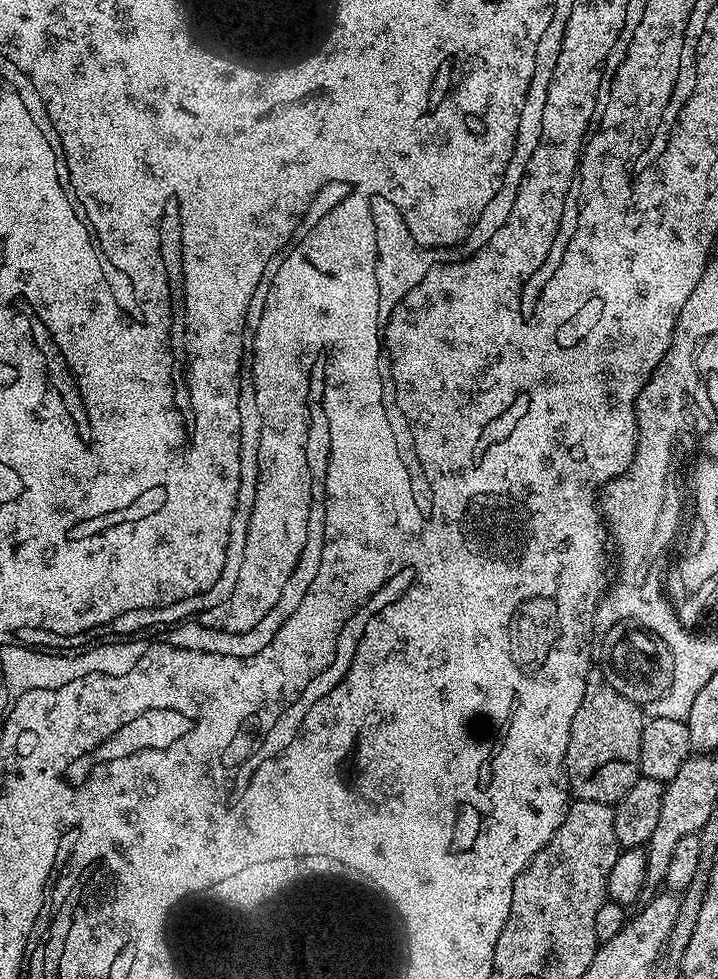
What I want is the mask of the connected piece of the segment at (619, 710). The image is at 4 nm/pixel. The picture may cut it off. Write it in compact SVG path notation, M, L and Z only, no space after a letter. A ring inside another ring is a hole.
M596 670L589 671L586 678L586 694L582 706L578 706L578 714L574 714L574 722L570 726L570 742L566 750L566 758L564 759L564 771L568 777L568 786L571 795L577 800L589 800L590 802L602 802L603 804L616 805L620 799L626 794L626 790L630 790L630 786L634 786L634 782L639 780L640 775L640 751L642 750L642 730L644 729L645 718L640 711L640 706L630 698L624 697L619 690L612 684L611 679L607 675Z

